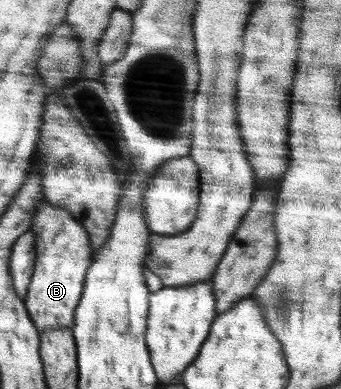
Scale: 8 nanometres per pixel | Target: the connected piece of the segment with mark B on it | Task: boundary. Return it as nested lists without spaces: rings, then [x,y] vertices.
[[[48,200],[40,202],[31,230],[38,239],[38,265],[26,305],[42,333],[64,327],[72,329],[74,314],[84,293],[86,274],[93,261],[90,237],[82,223],[76,221],[66,208],[60,208]]]

